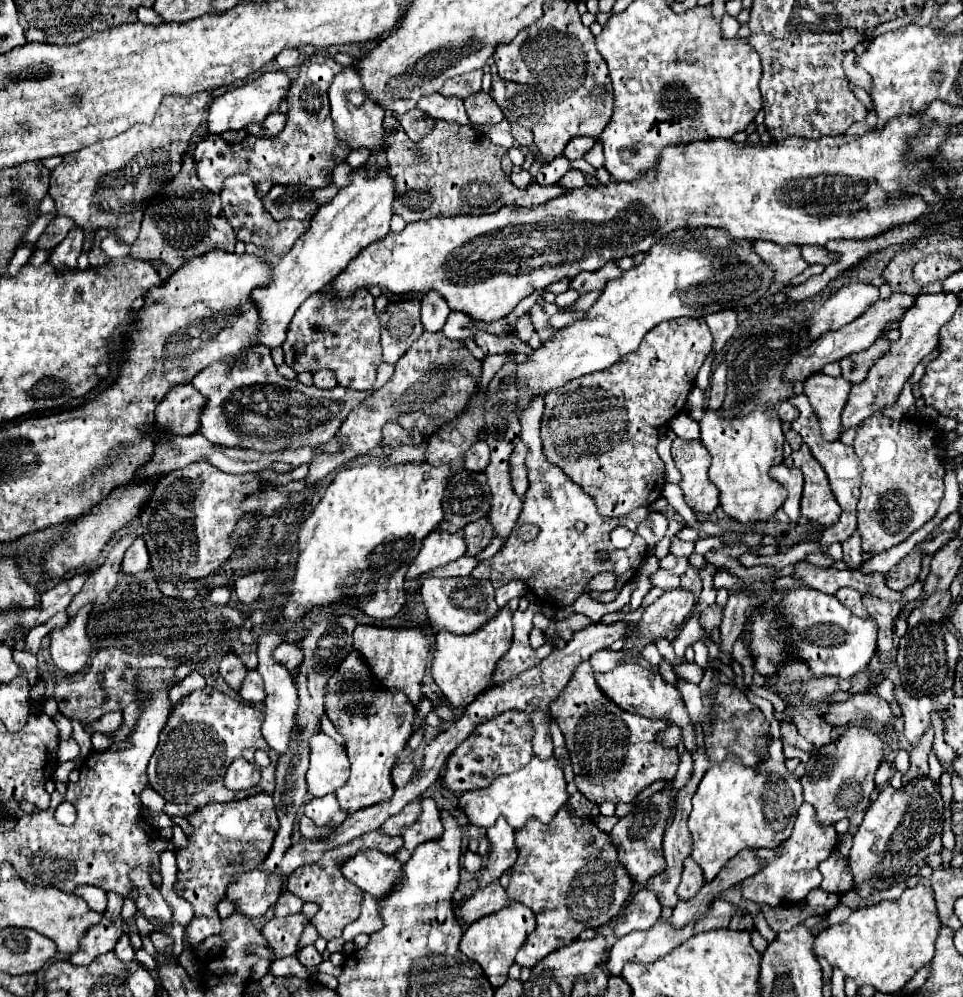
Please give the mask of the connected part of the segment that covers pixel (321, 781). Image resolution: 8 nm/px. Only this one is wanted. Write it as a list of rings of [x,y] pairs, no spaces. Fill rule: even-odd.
[[[324,731],[312,733],[310,741],[310,767],[306,773],[308,791],[314,797],[334,793],[344,785],[350,775],[346,751]]]

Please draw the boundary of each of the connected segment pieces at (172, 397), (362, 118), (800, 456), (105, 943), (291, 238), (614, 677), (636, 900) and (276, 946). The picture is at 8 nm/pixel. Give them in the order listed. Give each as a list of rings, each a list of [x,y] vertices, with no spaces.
[[[178,385],[156,407],[156,425],[170,435],[194,435],[202,407],[204,397],[192,385]]]
[[[344,65],[344,71],[340,71],[334,77],[334,83],[328,89],[328,97],[330,97],[330,105],[332,105],[332,119],[336,123],[336,133],[338,137],[348,143],[352,149],[358,147],[368,147],[372,153],[378,153],[378,165],[386,165],[386,155],[384,155],[384,109],[380,109],[374,101],[366,101],[362,105],[352,105],[348,101],[348,93],[350,91],[362,91],[364,85],[360,85],[360,75],[356,71],[354,65]]]
[[[802,445],[798,451],[784,459],[784,465],[798,467],[804,473],[804,493],[800,509],[802,517],[816,521],[820,525],[832,525],[840,515],[840,505],[834,499],[824,469],[812,457],[810,449]]]
[[[104,913],[102,921],[98,925],[92,925],[92,929],[88,929],[88,933],[84,933],[84,937],[80,941],[80,949],[74,955],[70,955],[70,961],[74,965],[92,963],[96,959],[96,955],[114,949],[114,945],[122,933],[124,933],[122,917],[110,919]]]
[[[236,175],[236,177],[228,177],[228,181],[224,181],[224,189],[220,191],[222,197],[222,209],[224,215],[230,219],[230,225],[236,229],[236,235],[240,241],[246,243],[256,243],[262,247],[268,247],[274,255],[278,255],[278,251],[290,251],[292,245],[296,243],[296,239],[308,231],[308,221],[310,219],[282,219],[282,221],[274,221],[268,211],[264,209],[260,197],[256,195],[256,189],[252,185],[252,179],[248,175]]]
[[[626,663],[626,665],[618,665],[616,669],[612,669],[608,673],[596,673],[596,683],[618,707],[622,707],[630,713],[650,717],[650,719],[660,719],[662,717],[662,719],[668,719],[668,721],[680,725],[682,727],[682,737],[684,737],[682,741],[684,741],[686,749],[692,751],[696,747],[696,731],[694,731],[694,725],[692,725],[692,721],[690,721],[690,717],[684,709],[680,691],[676,687],[672,687],[670,683],[666,683],[660,673],[652,673],[652,671],[642,669],[640,665]]]
[[[640,889],[630,903],[624,907],[622,915],[616,919],[616,935],[624,937],[634,929],[650,929],[660,917],[662,905],[654,891]]]
[[[300,911],[288,917],[274,917],[262,927],[262,933],[268,939],[268,947],[276,951],[278,959],[286,955],[294,955],[298,951],[298,941],[308,921],[310,921],[308,915]]]

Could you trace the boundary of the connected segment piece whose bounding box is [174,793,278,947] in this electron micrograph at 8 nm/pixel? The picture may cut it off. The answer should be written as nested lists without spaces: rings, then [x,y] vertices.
[[[258,793],[232,803],[212,803],[198,809],[188,817],[194,825],[194,835],[188,837],[188,845],[176,849],[178,879],[174,891],[194,907],[194,919],[188,927],[188,943],[194,947],[210,935],[220,933],[220,917],[216,905],[226,893],[228,883],[234,881],[240,863],[258,865],[270,851],[278,817],[268,793]]]

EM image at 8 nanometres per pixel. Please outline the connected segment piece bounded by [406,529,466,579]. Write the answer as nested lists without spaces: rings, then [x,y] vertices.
[[[438,529],[432,531],[418,557],[412,561],[412,565],[408,567],[406,579],[416,579],[432,569],[444,567],[452,561],[456,561],[458,557],[462,557],[466,553],[466,539],[458,533],[440,533]]]

